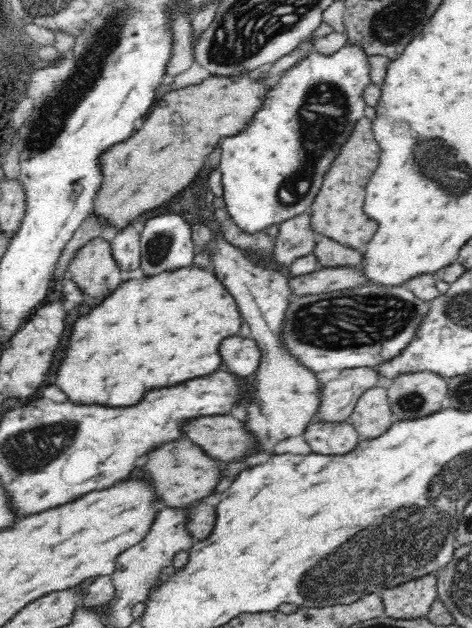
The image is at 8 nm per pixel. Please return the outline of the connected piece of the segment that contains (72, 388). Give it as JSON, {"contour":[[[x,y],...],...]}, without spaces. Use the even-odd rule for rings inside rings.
{"contour":[[[190,266],[186,270],[157,274],[154,278],[121,282],[102,304],[76,320],[53,385],[76,405],[131,407],[150,390],[176,386],[216,372],[222,364],[218,346],[224,338],[238,334],[238,328],[238,306],[212,272]]]}

